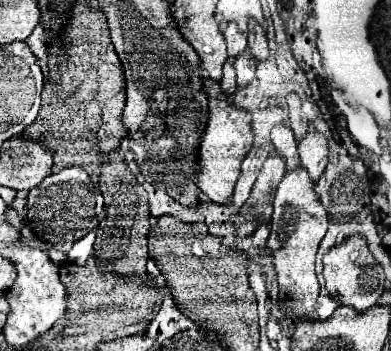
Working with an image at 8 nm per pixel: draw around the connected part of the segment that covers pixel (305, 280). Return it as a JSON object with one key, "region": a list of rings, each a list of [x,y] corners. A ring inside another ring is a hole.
{"region":[[[300,165],[294,171],[286,171],[282,177],[276,195],[274,195],[274,213],[272,213],[272,231],[268,237],[268,247],[272,251],[274,267],[280,283],[280,309],[292,315],[306,315],[314,309],[318,299],[318,279],[314,271],[314,259],[318,245],[328,229],[326,211],[314,191],[314,181],[308,171]]]}

